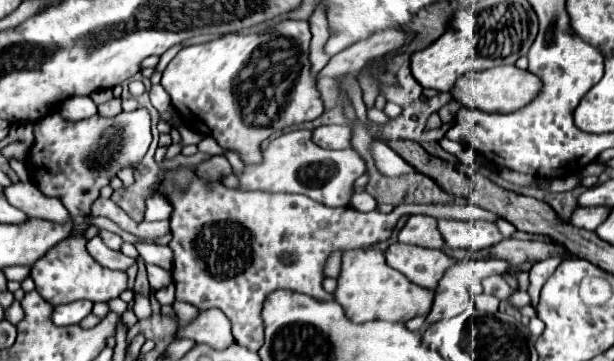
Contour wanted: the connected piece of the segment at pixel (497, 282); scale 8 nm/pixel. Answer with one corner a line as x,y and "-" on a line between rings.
492,275
482,281
483,290
485,293
492,293
500,300
505,300
514,292
500,275

